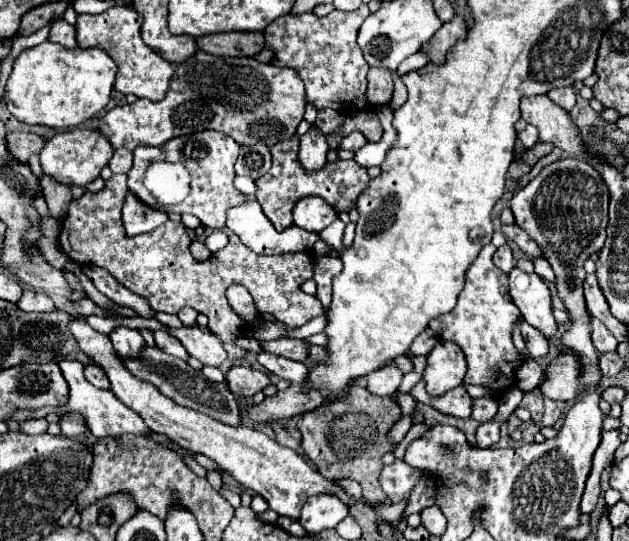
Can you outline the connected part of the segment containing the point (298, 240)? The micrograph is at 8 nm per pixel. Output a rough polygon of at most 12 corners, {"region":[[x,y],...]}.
{"region":[[256,201],[226,211],[226,227],[258,255],[306,251],[318,239],[276,231]]}

